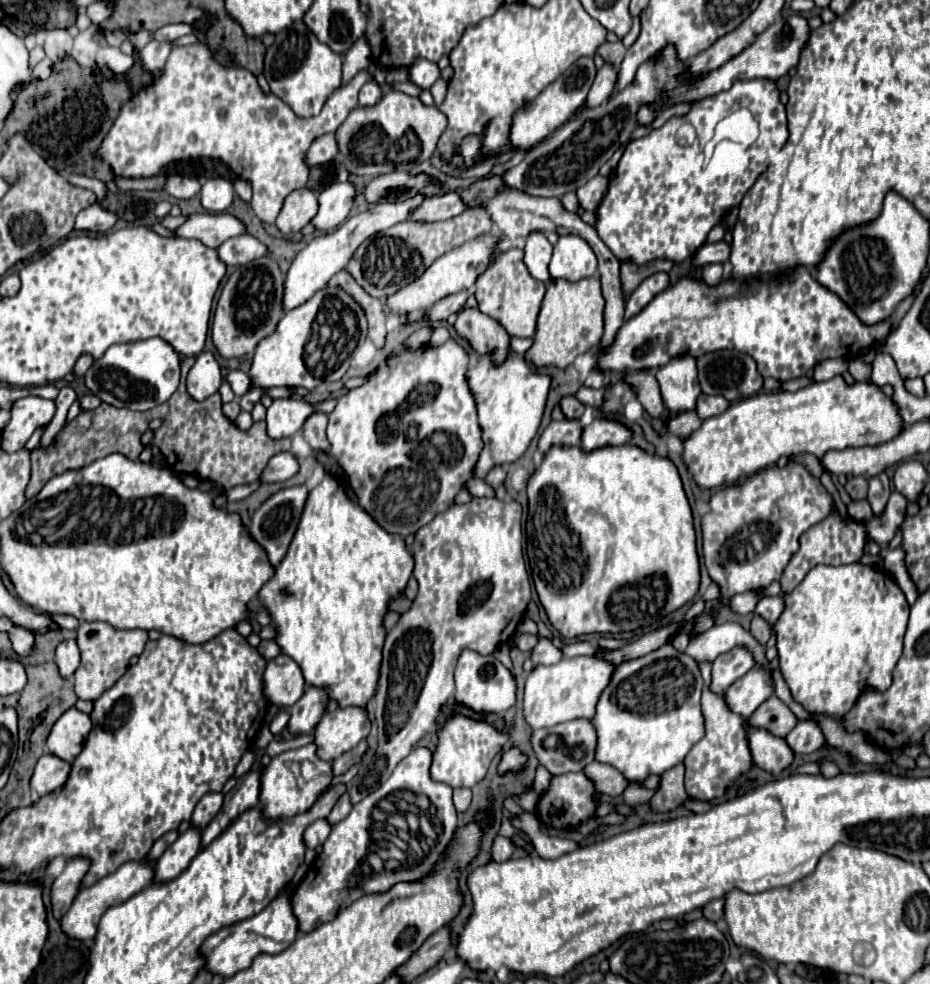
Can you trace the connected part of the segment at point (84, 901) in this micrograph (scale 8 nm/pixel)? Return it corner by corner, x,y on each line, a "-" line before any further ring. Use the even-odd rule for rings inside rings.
140,860
140,862
126,862
122,864
116,872
104,876
102,880
98,880
94,886
90,888
82,888
70,910
66,912
66,916
62,916
60,920
60,928
64,934
68,934
70,938
76,938
76,940
90,940
96,936
98,932
98,922
102,918
102,914
110,908
110,906
116,906
120,902
126,902
130,896
138,894
140,890
144,890
144,886
150,886
152,884
152,866
146,862
146,860

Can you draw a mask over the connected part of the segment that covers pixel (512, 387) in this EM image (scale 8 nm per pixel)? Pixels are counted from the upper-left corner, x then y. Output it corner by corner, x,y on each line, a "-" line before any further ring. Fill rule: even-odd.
488,354
480,356
478,364
466,372
466,378
468,378
468,388
476,398
476,412
478,412
478,422
482,428
482,442
484,442
484,448
478,456
472,474
474,478
486,478
486,474
494,466
512,464
530,446
532,438
540,428
540,420
548,398
550,378
532,372
530,364
524,358
516,360
512,354
502,366
492,366

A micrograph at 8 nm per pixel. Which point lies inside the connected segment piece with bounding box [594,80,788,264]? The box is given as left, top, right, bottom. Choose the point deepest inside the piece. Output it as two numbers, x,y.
660,203

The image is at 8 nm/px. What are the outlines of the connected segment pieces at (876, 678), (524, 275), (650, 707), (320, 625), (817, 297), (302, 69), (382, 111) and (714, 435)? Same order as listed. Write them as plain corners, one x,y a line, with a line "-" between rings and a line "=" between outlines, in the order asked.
864,564
848,566
814,566
792,594
786,594
786,610
774,624
778,634
778,658
784,680
798,704
808,712
826,712
830,716
846,714
860,694
860,684
872,684
886,690
892,684
892,670
902,654
902,638
908,624
910,606
898,584
880,570
=
512,248
496,256
492,260
492,266
488,266
488,270
484,270
484,274
480,274
480,278
476,280
474,296
478,300
478,310
494,318
498,324
502,324
510,336
532,338
546,286
544,282
530,276
522,258
524,258
524,252
520,248
=
666,644
644,658
620,664
600,700
596,704
596,714
590,720
596,726
596,760
610,764
622,772
626,780
646,780
650,774
662,774
672,766
680,764
690,748
704,736
704,718
700,712
700,694
704,682
700,676
698,662
688,654
682,654
=
326,476
324,482
310,492
300,526
284,560
258,594
260,604
268,610
272,626
276,628
274,642
280,646
282,654
288,654
300,666
306,686
324,688
328,698
336,700
340,708
366,708
372,694
376,694
380,676
388,602
404,592
412,568
414,560
406,550
404,538
388,534
358,504
350,502
338,480
=
798,268
792,276
780,278
778,282
754,282
754,284
746,284
746,282
736,282
736,280
724,280
724,282
720,282
720,284
714,286
714,288
706,286
704,282
696,282
696,280
692,280
692,278
682,278
682,280
678,280
678,284
674,284
674,286
670,286
668,290
660,292
658,296
654,296
654,300
652,300
640,314
632,316
630,320
626,320
626,322
620,326
620,330
616,332
616,338
614,338
612,346
608,346
608,348
604,348
604,350
598,352
598,368
600,368
602,372
604,372
604,370
612,370
612,372
648,370
648,368
660,368
660,366
668,364
674,356
680,356
680,354
686,354
686,352
698,358
698,356
702,356
702,354
710,354
710,352
716,352
716,350
732,348
732,350
750,354
750,356
756,360
758,372
760,372
764,378
772,376
772,378
778,378
778,380
784,382
784,380
792,380
792,378
806,376
806,372
808,372
810,368
814,368
818,362
828,360
828,358
846,358
846,360
858,358
862,348
866,348
866,346
878,348
878,346
888,338
888,334
890,334
890,322
888,322
888,320
886,320
886,322
878,322
878,324
874,324
874,326
862,324
862,322
858,320
858,316
856,316
834,292
830,292
830,290
824,288
824,286
820,286
820,284
810,276
810,270
806,270
806,268
=
300,20
276,34
274,44
266,52
264,78
270,84
270,92
286,102
296,116
316,116
320,114
326,98
342,84
342,56
332,52
326,44
318,42
=
390,90
374,106
358,106
336,128
338,156
356,176
378,176
394,170
412,170
436,152
436,142
446,130
446,116
436,106
424,106
418,98
=
842,376
828,382
814,382
798,392
760,392
752,398
732,402
724,414
706,418
702,426
682,440
682,458
700,488
716,488
732,484
738,478
756,474
762,468
774,466
780,456
810,452
822,458
828,450
844,450
848,446
878,446
894,440
900,434
902,418
892,398
884,396
878,386
856,382
848,386

